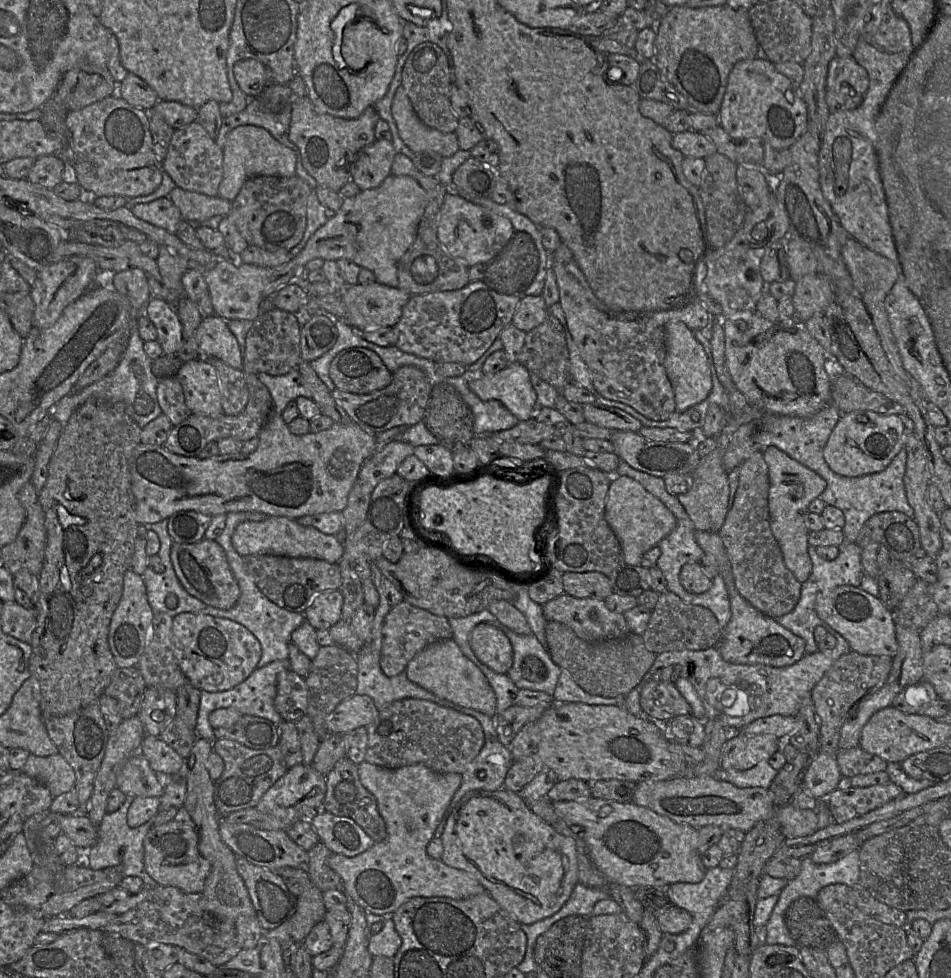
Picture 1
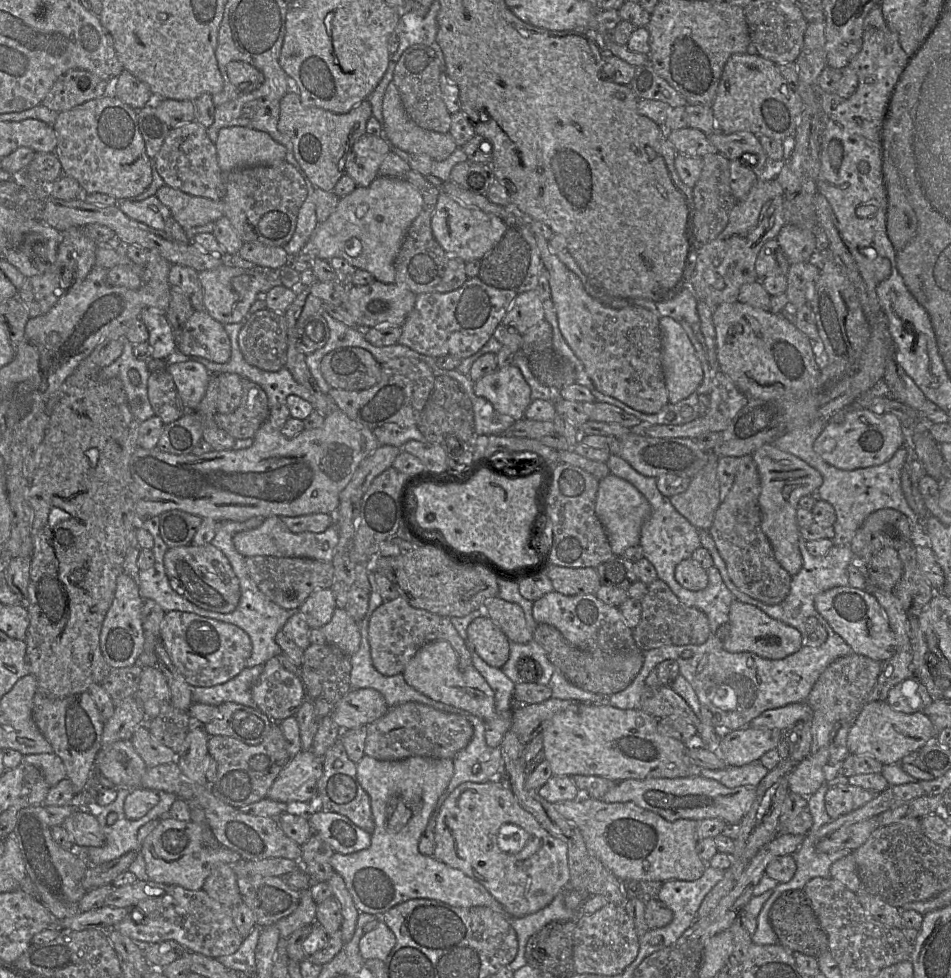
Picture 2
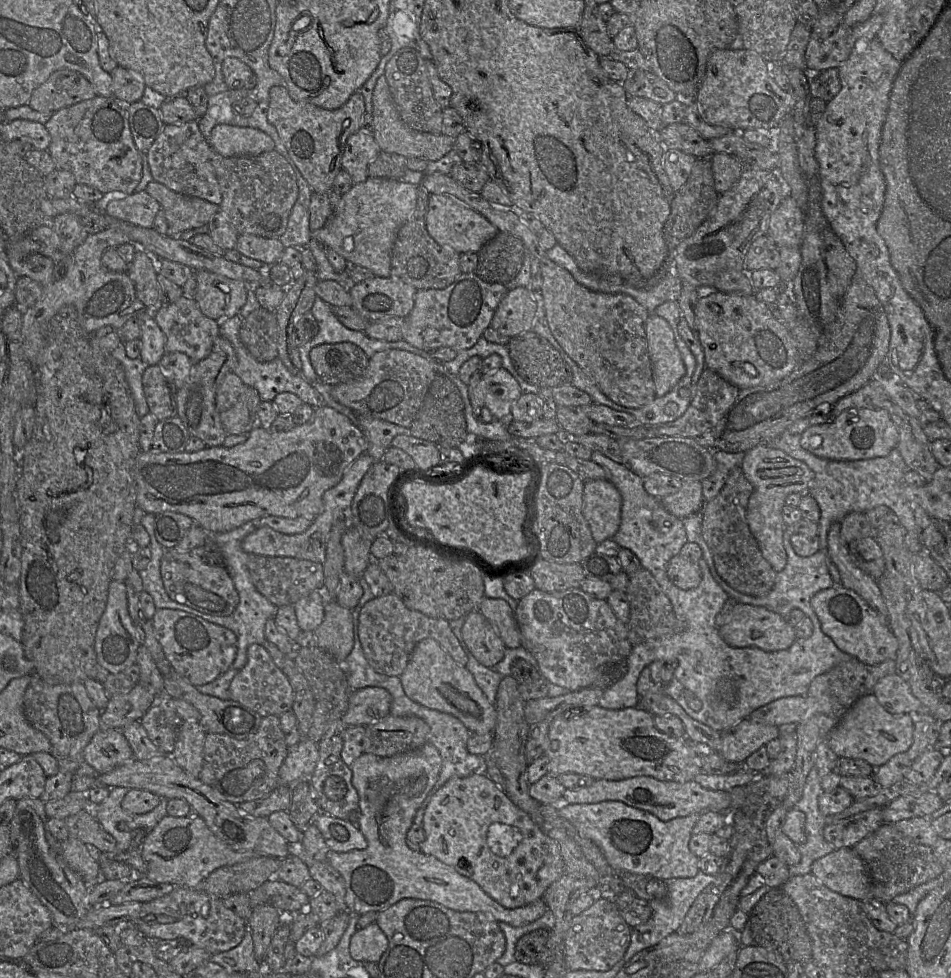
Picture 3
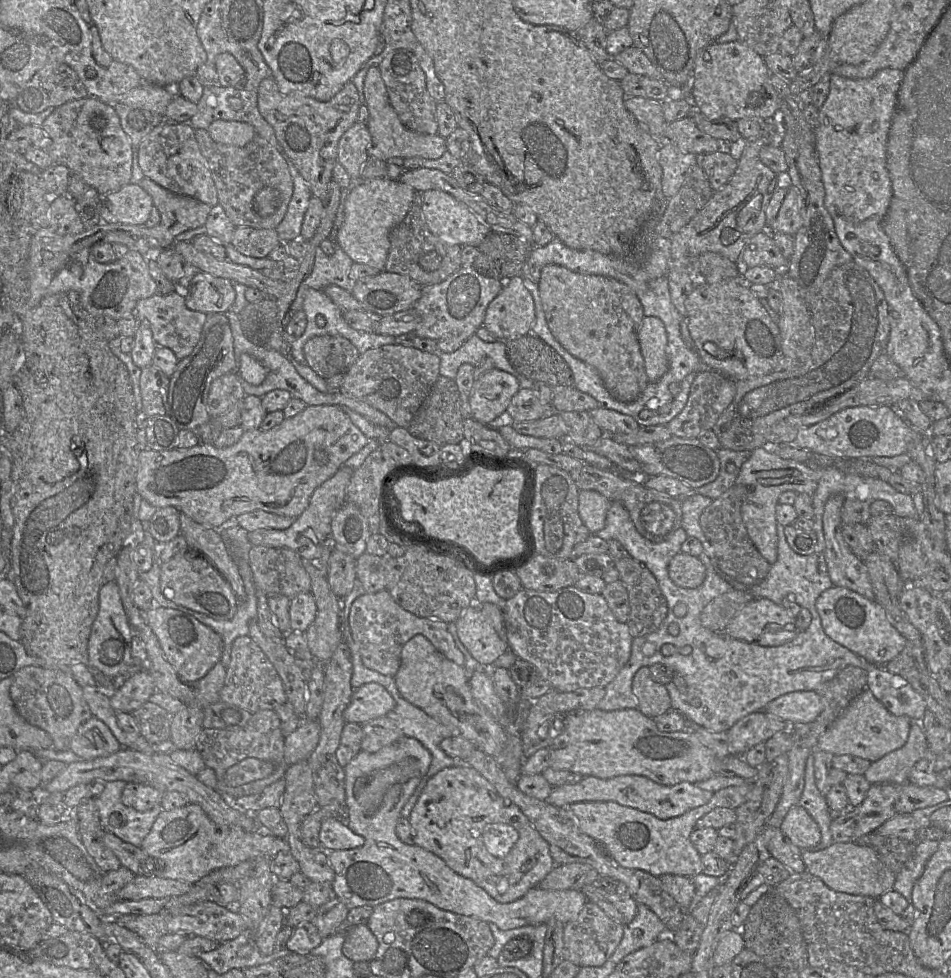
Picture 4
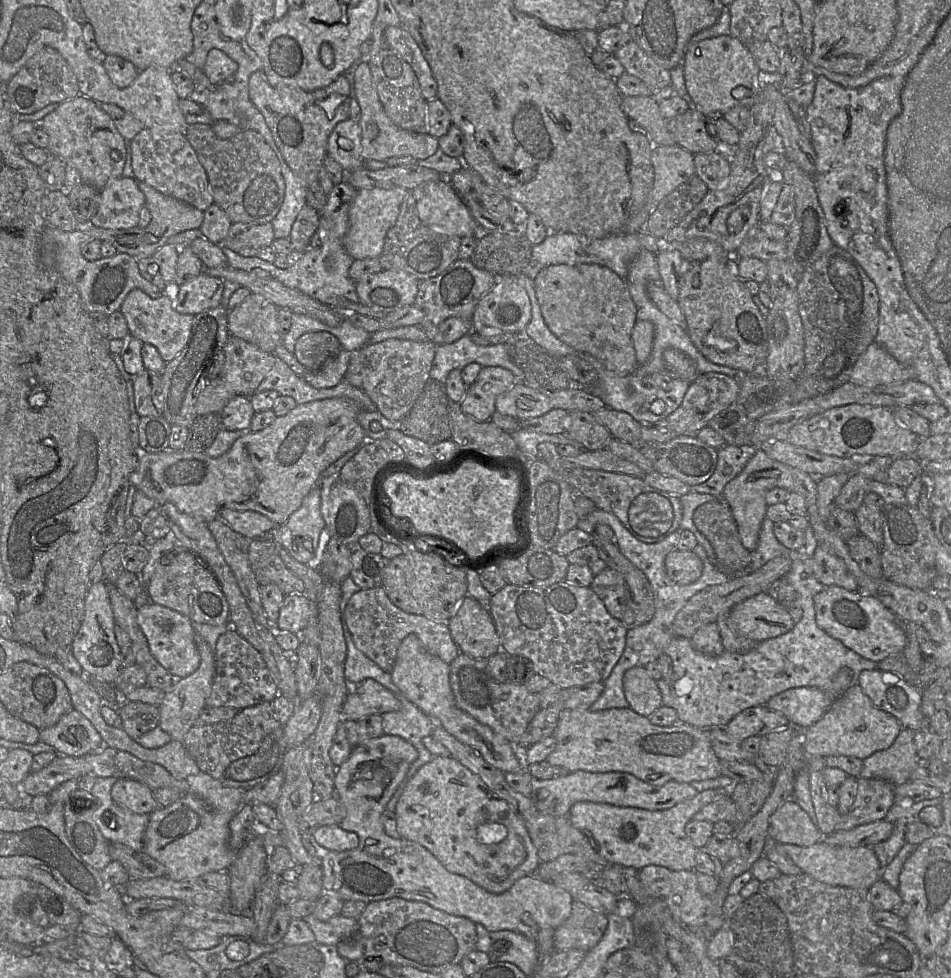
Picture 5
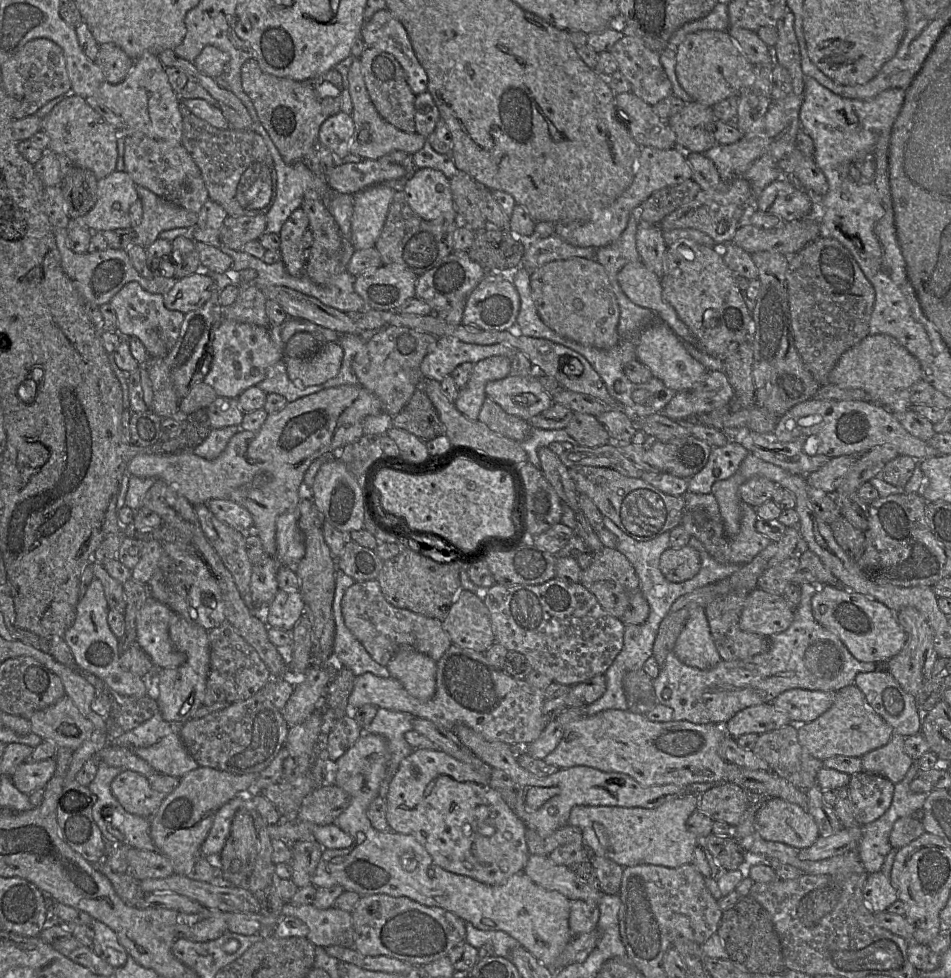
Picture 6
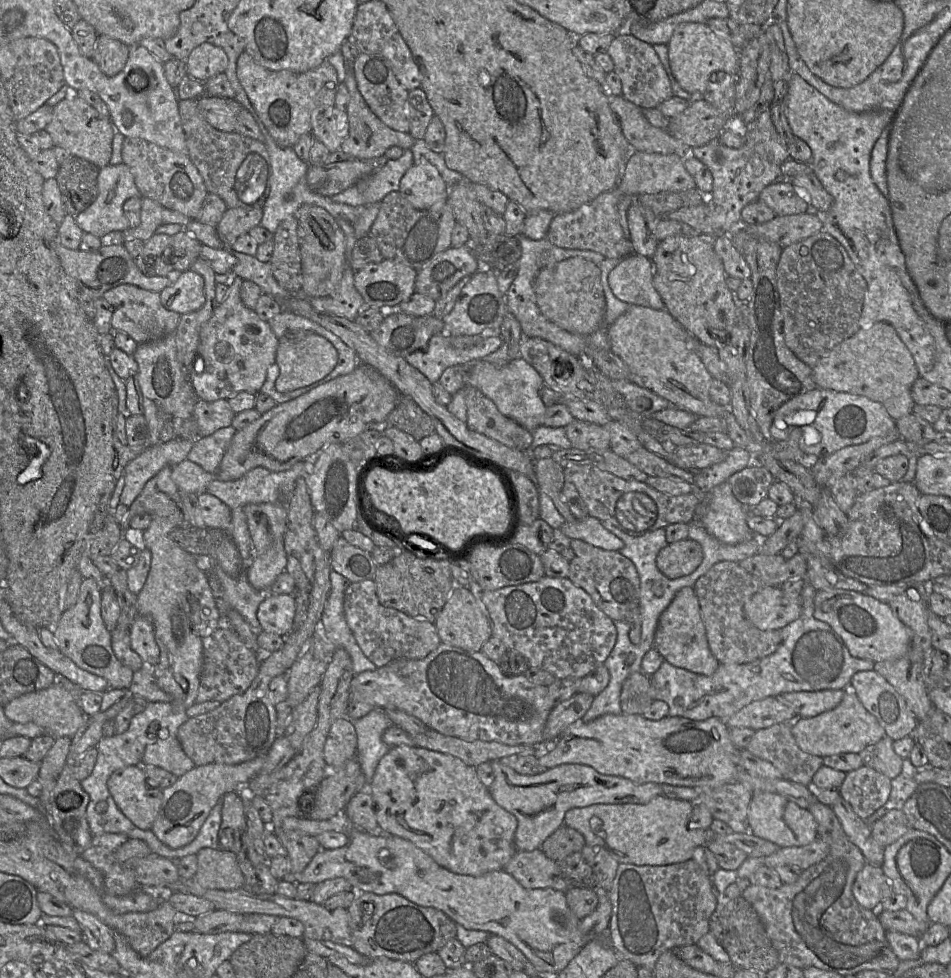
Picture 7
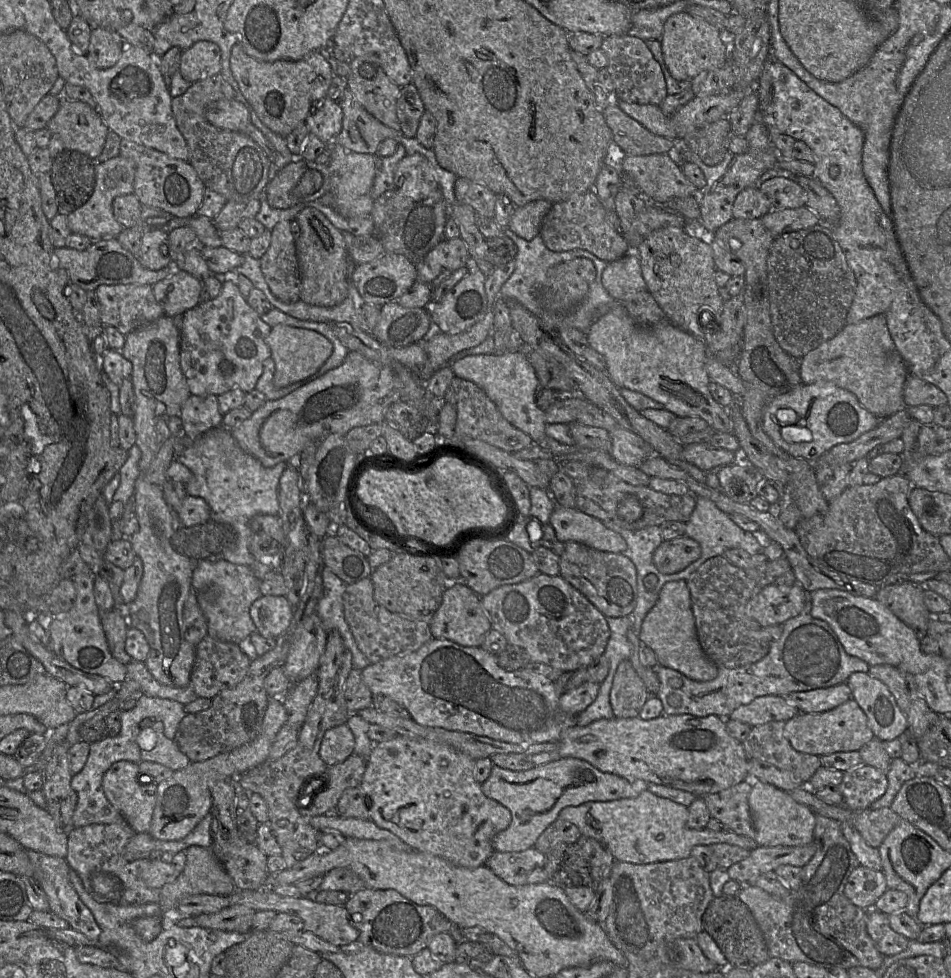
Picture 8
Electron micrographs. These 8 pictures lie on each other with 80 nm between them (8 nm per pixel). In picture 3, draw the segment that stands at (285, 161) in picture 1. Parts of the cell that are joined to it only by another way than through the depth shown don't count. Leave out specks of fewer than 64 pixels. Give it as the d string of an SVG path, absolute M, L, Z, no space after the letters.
M216 125L209 138L211 147L224 157L253 156L275 150L273 139L253 127Z

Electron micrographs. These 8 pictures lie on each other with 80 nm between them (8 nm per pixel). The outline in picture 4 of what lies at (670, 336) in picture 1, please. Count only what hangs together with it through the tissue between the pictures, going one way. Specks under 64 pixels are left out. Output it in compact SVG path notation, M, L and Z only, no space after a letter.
M654 316L642 320L638 340L649 382L657 382L668 370L667 332L663 322Z

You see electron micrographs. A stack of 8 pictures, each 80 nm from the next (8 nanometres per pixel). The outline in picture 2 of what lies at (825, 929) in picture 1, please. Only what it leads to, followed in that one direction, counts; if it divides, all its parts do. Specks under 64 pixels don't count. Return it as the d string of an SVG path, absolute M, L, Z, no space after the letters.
M803 890L786 891L769 906L767 915L770 924L778 938L778 945L783 946L791 953L802 953L818 957L828 950L829 939L822 928L810 900Z

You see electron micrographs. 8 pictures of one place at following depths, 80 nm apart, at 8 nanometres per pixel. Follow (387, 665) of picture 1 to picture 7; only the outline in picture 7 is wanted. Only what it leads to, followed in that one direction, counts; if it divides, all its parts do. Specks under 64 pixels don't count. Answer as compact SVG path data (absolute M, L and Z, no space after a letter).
M374 580L351 583L344 593L343 609L359 647L377 667L398 658L423 659L442 642L434 623L383 606L378 600Z

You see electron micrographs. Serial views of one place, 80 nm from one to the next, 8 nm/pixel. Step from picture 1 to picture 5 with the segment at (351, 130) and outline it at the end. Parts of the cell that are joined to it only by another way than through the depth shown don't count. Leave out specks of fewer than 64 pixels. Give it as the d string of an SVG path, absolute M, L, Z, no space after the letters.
M263 70L249 78L249 96L262 113L286 163L304 181L306 205L314 208L321 217L327 196L319 182L319 170L328 155L328 138L334 127L350 117L350 84L345 75L339 75L330 85L314 91L298 87L275 87Z

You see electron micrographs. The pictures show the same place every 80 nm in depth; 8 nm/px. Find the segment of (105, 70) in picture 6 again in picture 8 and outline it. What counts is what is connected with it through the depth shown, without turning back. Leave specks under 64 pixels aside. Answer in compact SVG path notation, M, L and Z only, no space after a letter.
M92 27L86 55L96 67L107 69L117 63L126 45L116 31Z

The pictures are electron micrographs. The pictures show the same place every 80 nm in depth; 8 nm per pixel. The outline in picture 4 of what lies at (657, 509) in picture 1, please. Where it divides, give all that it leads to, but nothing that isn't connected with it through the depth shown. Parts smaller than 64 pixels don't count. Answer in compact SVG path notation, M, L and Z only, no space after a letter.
M579 490L578 512L591 534L596 534L606 525L606 517L611 502L599 492Z

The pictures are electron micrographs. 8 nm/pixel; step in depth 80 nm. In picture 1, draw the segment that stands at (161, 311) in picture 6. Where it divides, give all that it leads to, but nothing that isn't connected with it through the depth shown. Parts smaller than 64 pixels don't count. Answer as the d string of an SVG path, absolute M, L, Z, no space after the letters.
M212 315L202 318L196 339L205 356L217 358L233 368L243 369L243 352L238 340L221 317Z

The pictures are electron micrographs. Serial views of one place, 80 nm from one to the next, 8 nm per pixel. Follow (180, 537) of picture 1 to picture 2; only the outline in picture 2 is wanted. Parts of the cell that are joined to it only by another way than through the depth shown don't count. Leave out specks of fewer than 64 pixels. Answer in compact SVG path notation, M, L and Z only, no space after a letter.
M181 510L167 511L158 517L159 535L168 548L190 544L203 522L203 518Z

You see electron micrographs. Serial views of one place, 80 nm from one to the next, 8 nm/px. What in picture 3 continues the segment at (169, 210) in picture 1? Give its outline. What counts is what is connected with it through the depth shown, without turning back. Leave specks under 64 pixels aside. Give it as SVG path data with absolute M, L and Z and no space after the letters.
M146 191L129 195L109 196L102 211L111 218L126 221L143 228L152 228L160 204Z

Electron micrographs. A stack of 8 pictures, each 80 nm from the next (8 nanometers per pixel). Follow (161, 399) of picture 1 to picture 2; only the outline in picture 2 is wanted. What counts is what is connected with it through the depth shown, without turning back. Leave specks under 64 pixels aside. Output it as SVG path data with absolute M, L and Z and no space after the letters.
M167 371L151 372L147 384L154 414L164 424L176 421L188 410L183 406L172 376Z

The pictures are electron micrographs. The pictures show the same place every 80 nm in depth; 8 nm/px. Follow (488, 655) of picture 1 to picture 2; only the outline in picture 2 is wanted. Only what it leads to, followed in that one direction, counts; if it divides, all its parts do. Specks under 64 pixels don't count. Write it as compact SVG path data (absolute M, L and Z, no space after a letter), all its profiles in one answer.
M489 617L474 619L467 627L467 637L476 654L489 666L501 669L507 662L510 640Z

